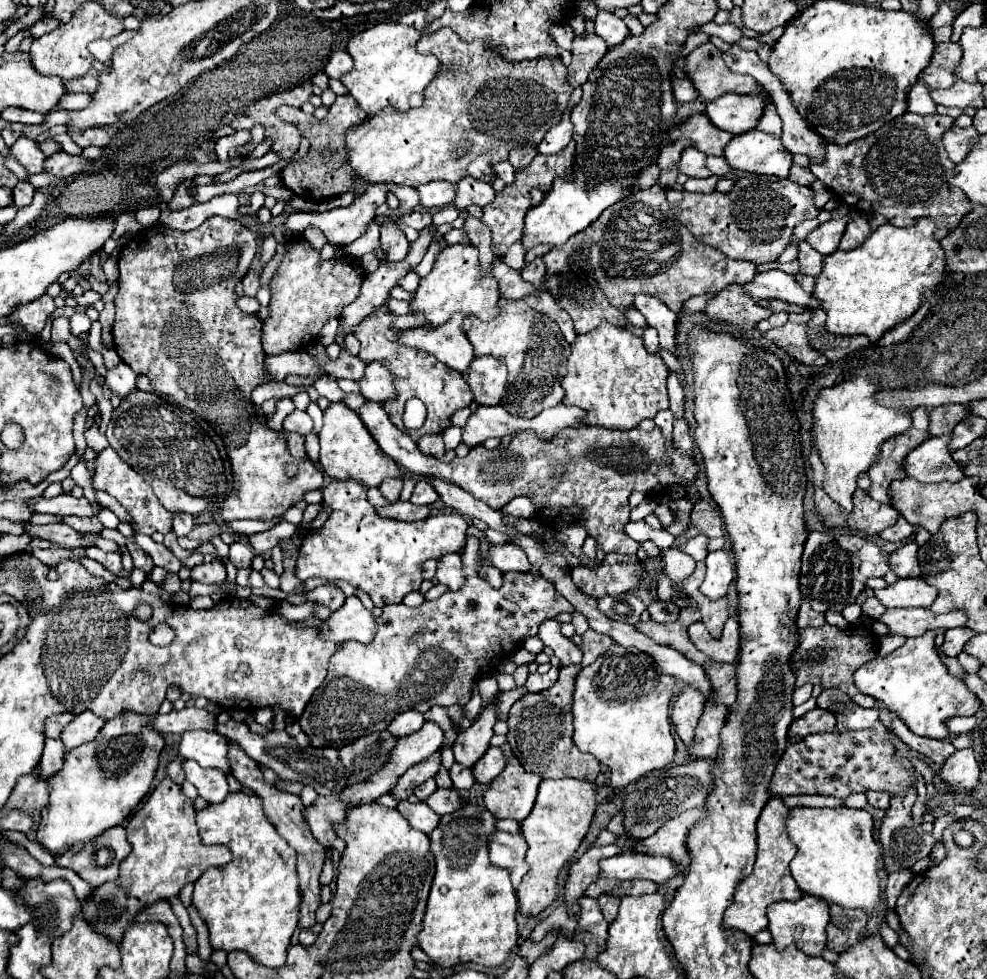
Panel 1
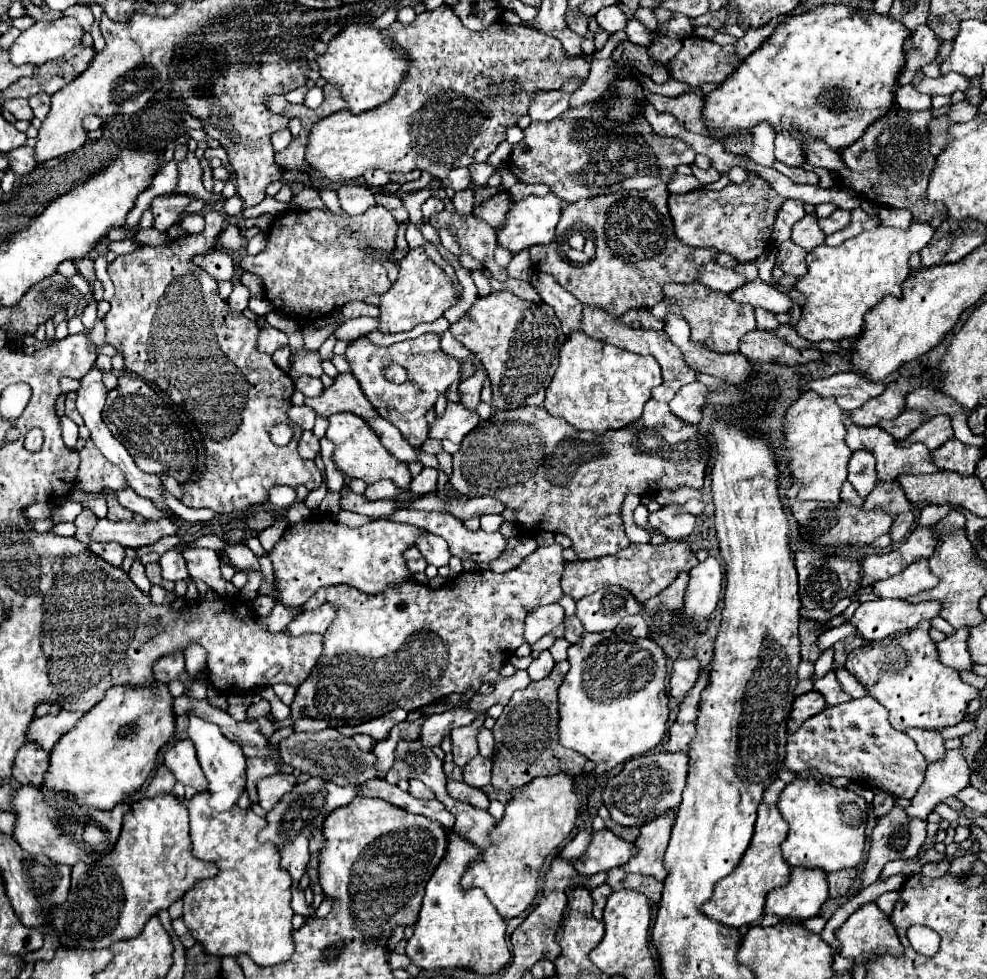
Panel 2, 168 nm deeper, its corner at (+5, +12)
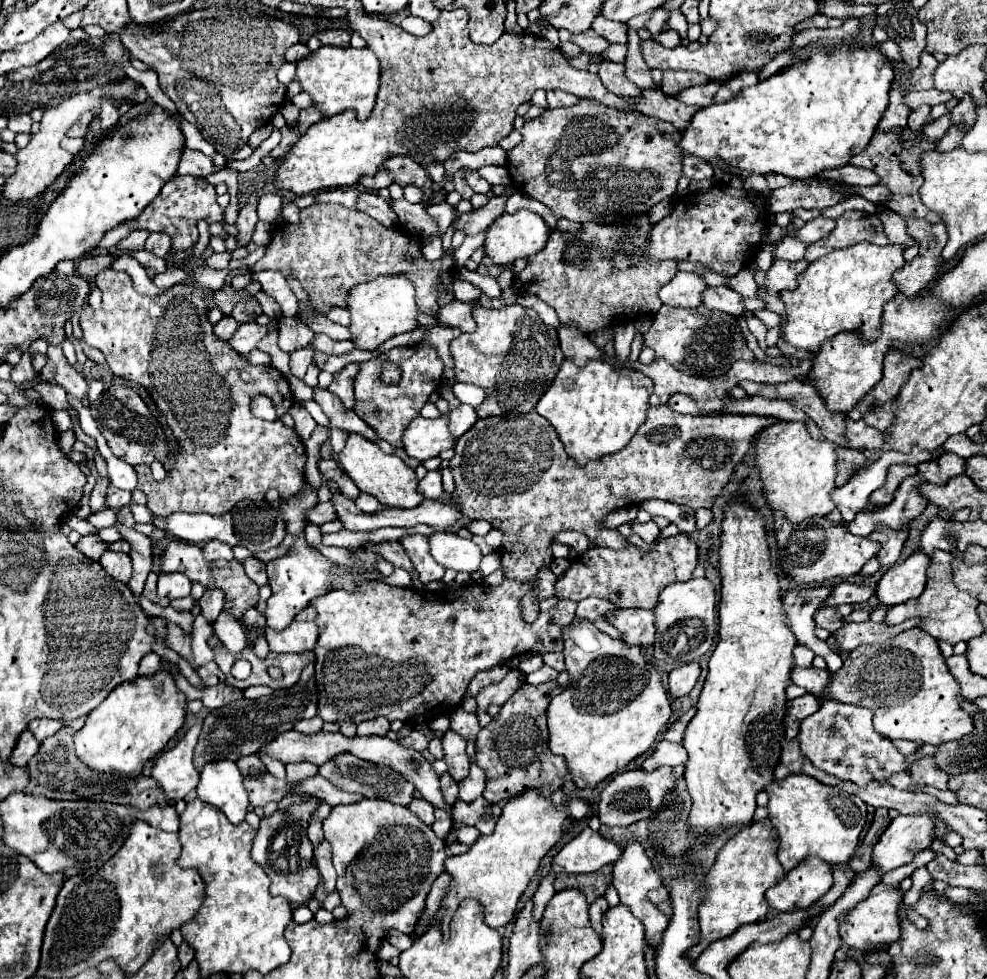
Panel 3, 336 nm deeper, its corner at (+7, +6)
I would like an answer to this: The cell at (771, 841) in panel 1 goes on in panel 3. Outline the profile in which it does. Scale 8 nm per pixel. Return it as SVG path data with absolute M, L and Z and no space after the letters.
M769 819L755 821L753 825L735 833L719 851L713 867L709 869L705 905L699 907L701 941L687 951L691 959L697 959L713 941L733 935L741 925L763 921L769 913L765 891L777 885L785 877L785 871L777 859L777 831Z

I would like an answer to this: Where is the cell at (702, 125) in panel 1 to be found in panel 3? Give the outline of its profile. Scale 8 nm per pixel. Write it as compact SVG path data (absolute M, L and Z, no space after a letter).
M647 89L643 91L643 97L637 99L637 111L641 111L647 117L655 117L661 121L667 121L675 125L679 131L685 131L691 117L699 111L699 105L685 105L675 97L669 97L661 91Z

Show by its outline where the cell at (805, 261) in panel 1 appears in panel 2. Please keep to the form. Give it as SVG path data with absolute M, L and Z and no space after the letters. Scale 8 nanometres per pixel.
M785 241L779 245L777 251L777 263L781 267L783 273L793 275L797 279L801 279L807 273L807 263L805 263L807 251L801 249L799 245L795 245L793 241Z

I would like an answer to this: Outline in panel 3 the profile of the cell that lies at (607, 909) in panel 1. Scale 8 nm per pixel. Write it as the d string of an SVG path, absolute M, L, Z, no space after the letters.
M599 897L599 899L591 905L591 909L589 909L589 919L591 919L591 925L595 927L597 933L601 933L601 929L603 929L601 917L603 917L603 913L605 913L607 909L609 909L609 905L607 905L605 897Z

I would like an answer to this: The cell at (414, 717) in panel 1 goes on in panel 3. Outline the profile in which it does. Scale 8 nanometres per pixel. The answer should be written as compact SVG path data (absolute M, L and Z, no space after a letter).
M377 717L377 719L371 719L371 721L365 721L365 723L359 723L357 725L357 735L381 735L385 737L387 731L389 731L389 721L383 719L383 717Z

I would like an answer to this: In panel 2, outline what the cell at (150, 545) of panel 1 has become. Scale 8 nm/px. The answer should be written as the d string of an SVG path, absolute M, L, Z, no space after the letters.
M171 549L167 551L165 555L161 555L161 561L159 561L163 573L161 577L167 579L167 581L183 581L183 579L189 579L189 573L187 573L187 567L185 567L185 561L183 561L183 555L177 551L177 549Z

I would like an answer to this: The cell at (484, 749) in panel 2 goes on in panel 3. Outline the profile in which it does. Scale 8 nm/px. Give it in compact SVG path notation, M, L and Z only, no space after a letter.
M457 707L449 719L451 719L451 729L455 733L459 733L465 741L475 741L477 739L481 727L479 727L479 721L477 721L475 713L467 713L465 709Z

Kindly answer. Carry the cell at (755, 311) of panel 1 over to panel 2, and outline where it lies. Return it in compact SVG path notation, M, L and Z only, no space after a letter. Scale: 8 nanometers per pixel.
M671 283L671 285L665 285L663 295L665 295L665 299L671 301L667 311L675 313L675 315L683 315L683 319L689 323L691 341L703 343L715 353L735 353L735 351L739 351L739 339L745 333L749 333L757 327L753 309L749 305L739 305L739 303L731 301L731 297L727 293L711 291L711 289L707 289L699 283L691 283L691 285Z

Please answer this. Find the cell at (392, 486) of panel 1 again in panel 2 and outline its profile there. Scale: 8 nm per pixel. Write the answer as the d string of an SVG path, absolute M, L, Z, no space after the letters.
M381 479L373 485L369 485L363 493L367 499L371 501L379 501L379 499L393 499L397 495L397 487L389 481L389 479Z

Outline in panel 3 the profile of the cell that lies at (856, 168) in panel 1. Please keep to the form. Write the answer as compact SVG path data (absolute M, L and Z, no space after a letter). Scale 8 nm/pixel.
M877 129L869 141L869 147L863 149L859 155L853 155L851 157L851 165L855 167L863 167L863 169L871 169L879 175L881 179L881 185L885 185L889 191L891 191L891 197L889 197L889 203L887 203L887 209L891 209L893 213L901 215L901 217L919 217L919 219L925 219L929 223L941 223L941 215L939 213L933 213L931 209L927 209L923 203L921 203L921 197L919 197L919 189L923 185L923 177L921 175L911 175L907 173L905 169L901 169L901 161L899 161L899 155L901 155L901 149L903 149L903 141L901 141L901 133L903 129L891 129L891 131L881 131Z

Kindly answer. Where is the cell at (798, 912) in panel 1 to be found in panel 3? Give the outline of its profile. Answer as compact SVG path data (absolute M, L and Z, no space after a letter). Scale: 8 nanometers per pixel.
M809 859L809 863L801 863L801 867L795 867L777 885L773 885L765 899L775 911L789 913L813 905L829 891L831 885L831 867L817 863L817 859Z

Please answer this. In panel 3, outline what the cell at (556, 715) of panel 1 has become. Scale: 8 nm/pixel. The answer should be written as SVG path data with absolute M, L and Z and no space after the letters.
M567 671L559 673L555 681L543 685L523 683L515 695L501 707L499 715L481 729L481 735L475 741L477 765L487 775L487 787L483 797L489 803L507 801L521 795L527 789L539 789L543 795L551 797L553 791L563 783L569 773L567 761L553 755L549 749L549 731L547 731L547 707L549 701L559 695L569 683Z

